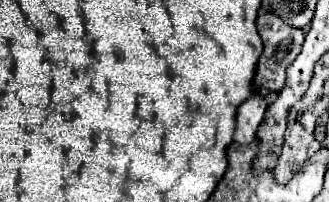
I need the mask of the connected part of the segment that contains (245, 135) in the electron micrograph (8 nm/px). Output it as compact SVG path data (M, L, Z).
M249 96L237 110L237 122L235 122L235 134L233 142L239 144L251 144L255 140L255 132L263 120L267 102L261 96Z

